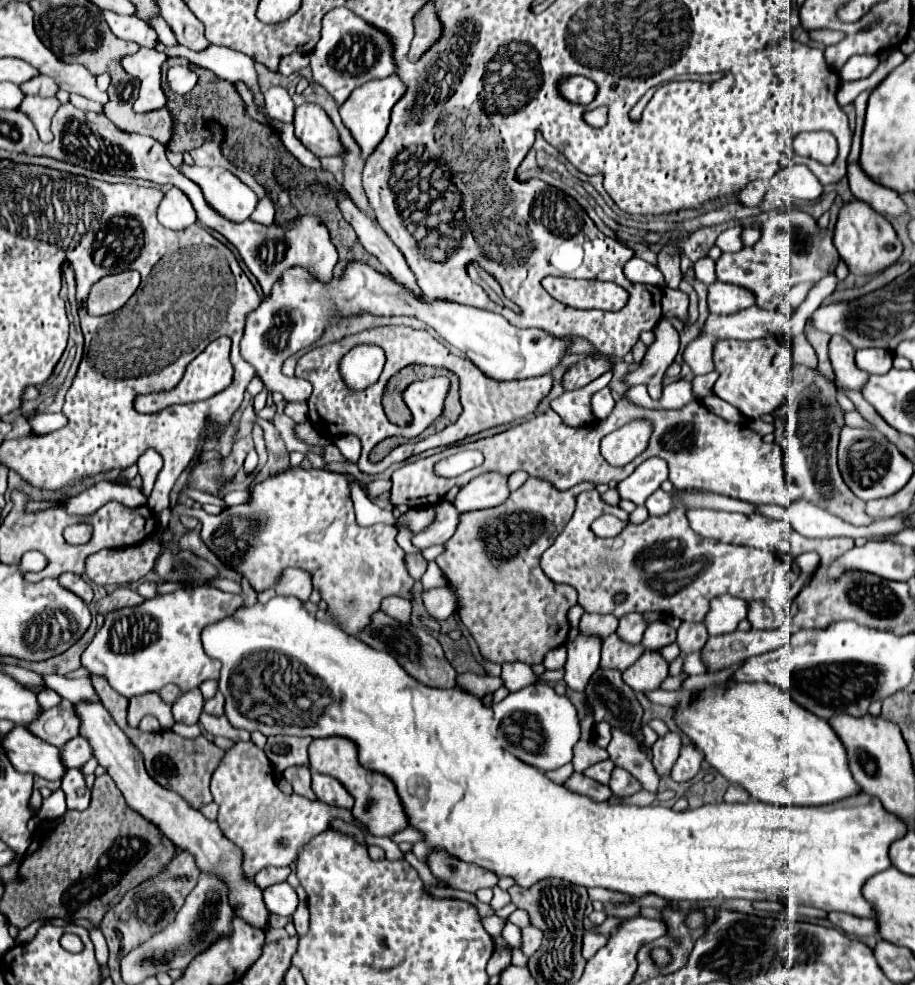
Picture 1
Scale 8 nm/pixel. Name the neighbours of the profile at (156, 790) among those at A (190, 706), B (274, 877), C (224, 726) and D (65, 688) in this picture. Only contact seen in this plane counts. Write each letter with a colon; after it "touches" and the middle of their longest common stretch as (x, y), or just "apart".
A: apart
B: touches (257, 886)
C: apart
D: touches (87, 701)

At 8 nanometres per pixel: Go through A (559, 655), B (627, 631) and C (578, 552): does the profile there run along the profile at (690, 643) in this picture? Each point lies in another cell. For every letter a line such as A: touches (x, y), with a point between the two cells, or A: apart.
A: apart
B: apart
C: touches (693, 621)

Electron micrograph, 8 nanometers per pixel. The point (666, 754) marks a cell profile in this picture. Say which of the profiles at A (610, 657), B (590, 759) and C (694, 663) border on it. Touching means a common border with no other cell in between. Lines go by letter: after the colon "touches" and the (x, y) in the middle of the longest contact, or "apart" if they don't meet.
A: apart
B: apart
C: apart

